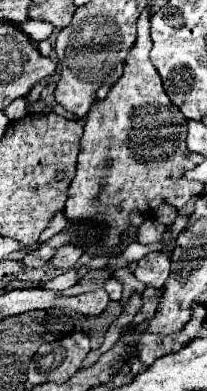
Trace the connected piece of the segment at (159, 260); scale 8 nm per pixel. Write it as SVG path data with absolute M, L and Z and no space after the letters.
M150 252L138 260L134 276L146 286L162 288L170 274L170 256L166 252Z

